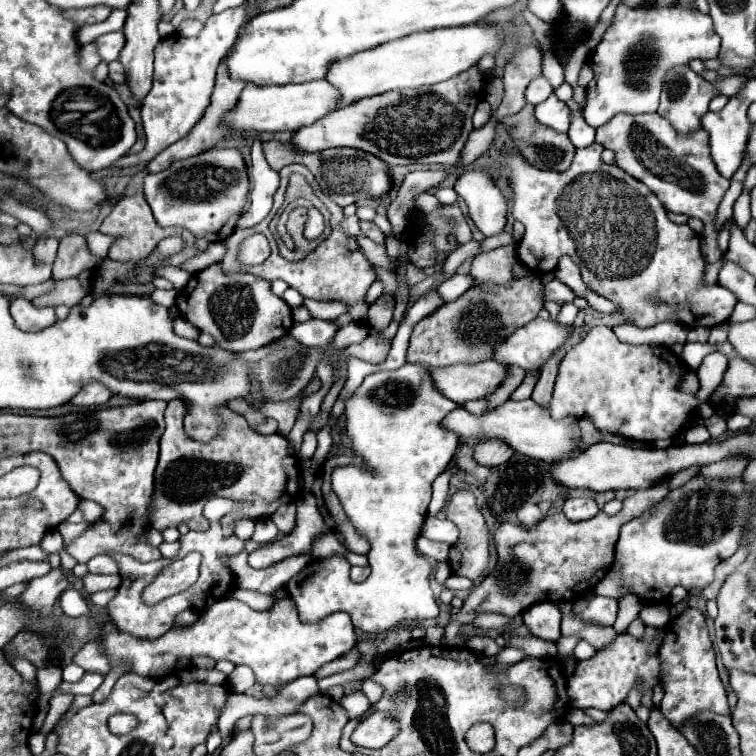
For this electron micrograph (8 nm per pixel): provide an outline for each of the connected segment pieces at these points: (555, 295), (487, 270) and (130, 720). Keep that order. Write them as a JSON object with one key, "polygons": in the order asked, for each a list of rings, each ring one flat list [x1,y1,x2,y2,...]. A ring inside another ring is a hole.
{"polygons":[[[546,282,542,284,542,294,544,301,556,302,560,305,568,304,576,298,576,294,562,282]],[[514,244,478,254,474,260,476,262,472,262,470,274,480,282,510,286,516,280,516,276,512,272,512,264,516,262,516,246]],[[116,714,108,719,108,727,113,734,126,734,136,726,136,718,129,714]]]}

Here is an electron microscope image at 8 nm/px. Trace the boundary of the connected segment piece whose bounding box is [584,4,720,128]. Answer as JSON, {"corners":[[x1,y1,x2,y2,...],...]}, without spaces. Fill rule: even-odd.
{"corners":[[618,6,612,26,598,44,588,64,594,70,594,80,586,88,584,118,592,128,602,126,618,112,656,112,662,92,664,74,678,62,692,58,718,58,720,36,714,32,712,18,700,12,672,8]]}

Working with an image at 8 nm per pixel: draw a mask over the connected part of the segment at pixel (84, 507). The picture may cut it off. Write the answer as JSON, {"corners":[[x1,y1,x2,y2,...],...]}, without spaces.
{"corners":[[80,500,78,510,84,514,84,520,86,520,88,524,96,522,96,520,102,516,102,506,96,504,96,502,90,502,90,500]]}

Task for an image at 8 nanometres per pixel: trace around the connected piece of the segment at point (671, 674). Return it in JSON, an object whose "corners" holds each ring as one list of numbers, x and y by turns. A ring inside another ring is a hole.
{"corners":[[686,608,680,616,666,624,664,644,658,650,660,656,660,682,664,688,664,698,660,702,662,714,672,722,674,728,696,716,698,712,712,710,716,714,730,714,726,688,716,670,716,656,708,636,706,616,698,608]]}

